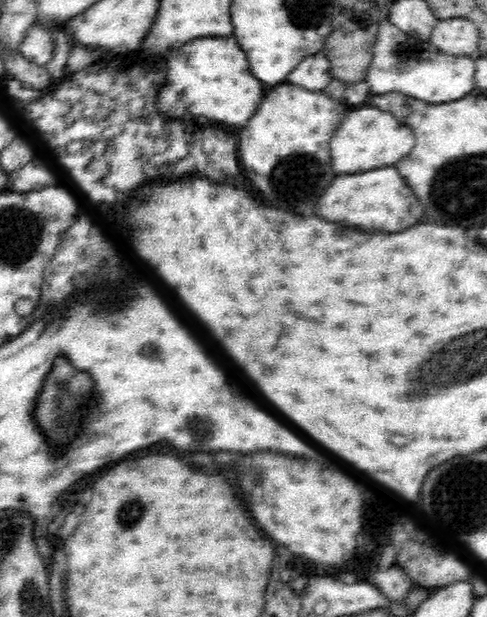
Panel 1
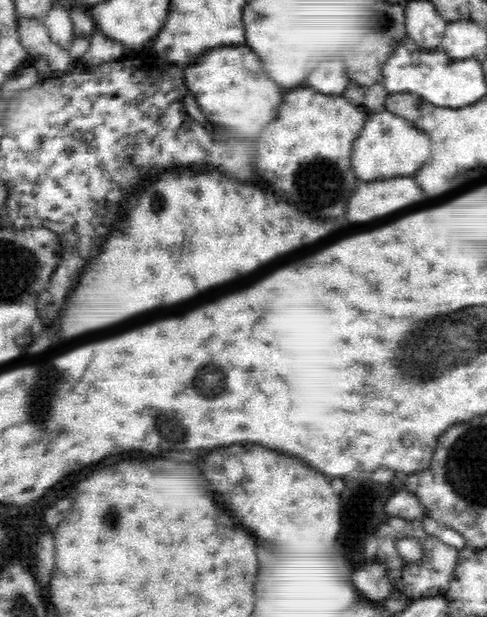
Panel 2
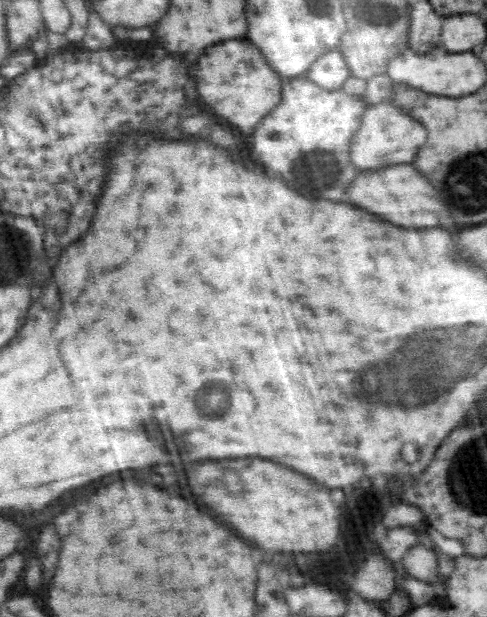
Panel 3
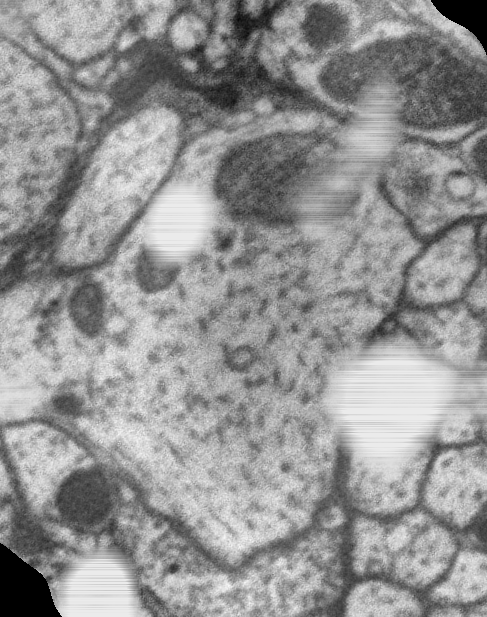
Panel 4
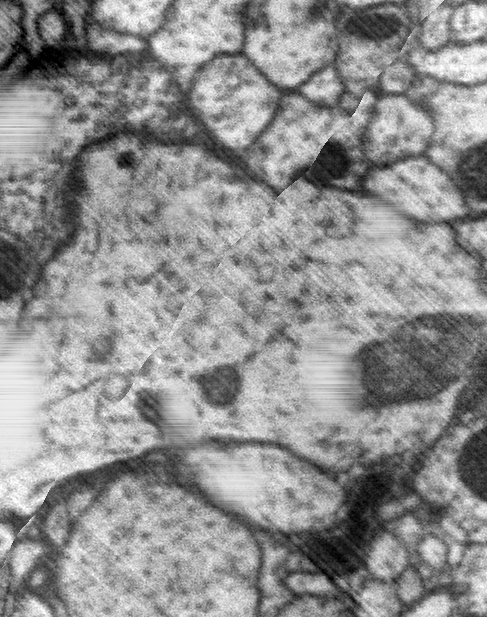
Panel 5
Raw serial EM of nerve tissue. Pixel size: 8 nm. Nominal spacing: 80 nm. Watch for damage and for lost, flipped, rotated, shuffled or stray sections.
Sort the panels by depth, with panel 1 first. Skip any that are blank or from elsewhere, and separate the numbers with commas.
1, 2, 3, 5, 4

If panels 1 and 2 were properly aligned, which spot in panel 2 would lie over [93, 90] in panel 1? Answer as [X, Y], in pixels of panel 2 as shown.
[112, 86]

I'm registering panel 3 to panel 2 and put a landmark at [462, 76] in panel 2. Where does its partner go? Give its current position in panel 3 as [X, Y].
[459, 67]

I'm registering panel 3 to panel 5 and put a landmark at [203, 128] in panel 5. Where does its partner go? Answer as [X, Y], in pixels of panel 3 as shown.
[213, 115]

